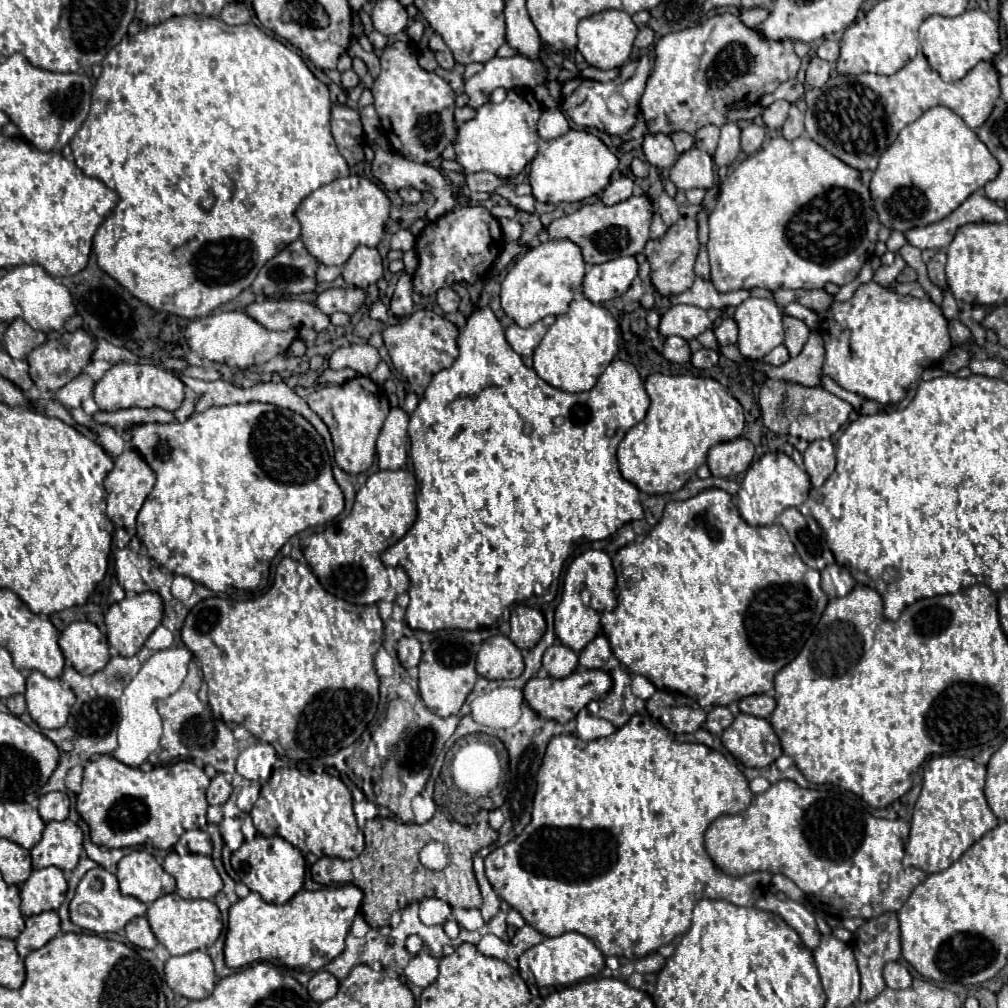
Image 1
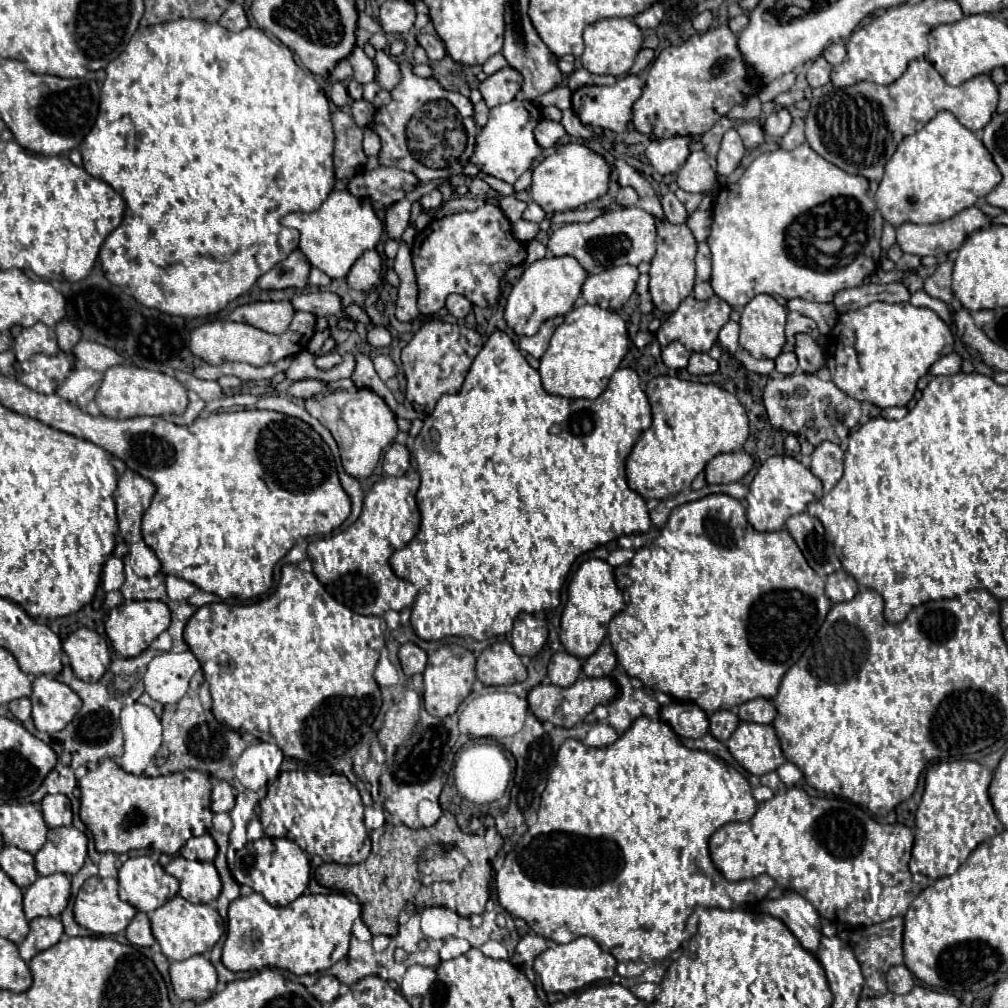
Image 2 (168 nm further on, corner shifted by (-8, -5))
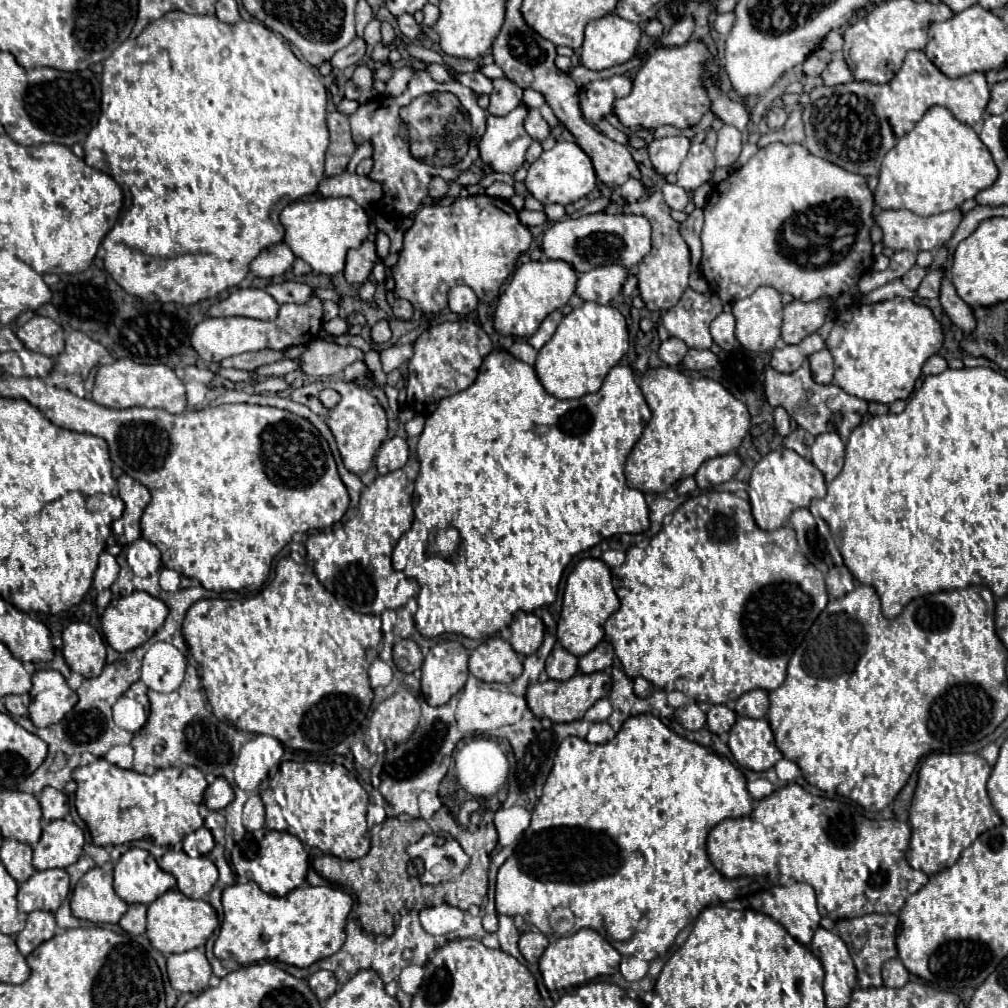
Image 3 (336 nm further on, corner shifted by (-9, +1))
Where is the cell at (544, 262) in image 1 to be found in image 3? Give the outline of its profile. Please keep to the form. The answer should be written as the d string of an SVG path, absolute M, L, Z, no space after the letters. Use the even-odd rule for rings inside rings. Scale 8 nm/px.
M527 261L523 263L503 295L497 301L495 313L493 313L493 327L499 335L515 335L515 337L531 337L541 321L553 313L555 309L567 305L569 297L575 293L577 273L573 267L565 261Z

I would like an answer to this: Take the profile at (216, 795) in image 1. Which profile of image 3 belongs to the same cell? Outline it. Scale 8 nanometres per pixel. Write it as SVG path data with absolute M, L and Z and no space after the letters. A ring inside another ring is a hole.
M217 777L217 779L205 789L205 805L207 805L207 809L211 809L211 811L221 811L221 809L225 809L231 801L233 801L233 787L231 787L225 779L221 779L221 777Z

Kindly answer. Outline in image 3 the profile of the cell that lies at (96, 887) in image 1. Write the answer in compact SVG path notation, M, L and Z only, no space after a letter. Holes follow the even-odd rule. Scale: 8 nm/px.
M103 867L87 871L71 895L73 915L93 923L119 923L127 907L129 905L113 891L113 871Z

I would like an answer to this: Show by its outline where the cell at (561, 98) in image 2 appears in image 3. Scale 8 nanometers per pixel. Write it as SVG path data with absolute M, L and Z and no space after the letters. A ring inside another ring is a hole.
M525 89L523 91L523 105L525 107L541 107L543 103L545 103L545 99L543 99L541 93L537 93L533 89Z

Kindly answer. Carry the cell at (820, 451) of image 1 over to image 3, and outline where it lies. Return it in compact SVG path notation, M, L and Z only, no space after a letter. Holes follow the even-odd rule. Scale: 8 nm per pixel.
M821 433L811 445L811 461L825 475L825 481L831 483L843 467L845 445L837 433Z

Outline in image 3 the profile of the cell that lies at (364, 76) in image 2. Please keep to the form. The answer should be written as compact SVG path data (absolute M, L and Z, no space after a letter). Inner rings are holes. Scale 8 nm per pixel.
M359 65L353 73L353 83L359 87L361 91L361 97L359 97L359 103L367 103L373 93L371 93L371 87L373 87L373 71L367 67L367 65Z

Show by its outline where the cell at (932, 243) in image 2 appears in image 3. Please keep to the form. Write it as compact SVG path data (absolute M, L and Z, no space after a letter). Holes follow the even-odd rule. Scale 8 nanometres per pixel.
M883 209L879 211L879 215L875 215L875 223L881 227L883 231L883 245L893 249L893 251L931 251L935 247L945 245L951 237L953 231L957 229L959 221L961 221L961 211L947 211L947 213L939 213L939 215L931 215L931 217L919 217L913 211L907 209Z

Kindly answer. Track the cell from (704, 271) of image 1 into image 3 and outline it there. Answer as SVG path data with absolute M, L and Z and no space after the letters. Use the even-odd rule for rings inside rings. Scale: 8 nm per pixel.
M695 209L691 215L687 215L687 219L683 223L679 223L679 233L691 251L691 263L695 267L701 261L701 241L699 241L701 227L703 227L703 211L701 209Z

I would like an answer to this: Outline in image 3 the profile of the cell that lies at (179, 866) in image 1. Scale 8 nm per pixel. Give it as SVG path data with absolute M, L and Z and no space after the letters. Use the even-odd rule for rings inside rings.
M167 851L161 857L159 867L171 873L177 879L179 891L191 899L207 897L217 883L217 867L205 855L191 859L183 851Z

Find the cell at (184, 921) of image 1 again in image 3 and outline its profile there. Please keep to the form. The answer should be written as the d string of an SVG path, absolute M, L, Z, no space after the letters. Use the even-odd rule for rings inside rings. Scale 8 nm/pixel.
M177 889L167 891L147 907L147 937L151 945L165 957L171 953L185 953L189 949L205 945L205 941L211 937L217 925L219 925L217 913L207 901L189 899Z

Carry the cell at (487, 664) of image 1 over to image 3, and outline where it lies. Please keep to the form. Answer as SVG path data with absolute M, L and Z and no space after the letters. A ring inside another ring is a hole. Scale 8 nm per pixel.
M501 637L485 639L469 657L469 673L485 683L511 683L523 671L513 647Z

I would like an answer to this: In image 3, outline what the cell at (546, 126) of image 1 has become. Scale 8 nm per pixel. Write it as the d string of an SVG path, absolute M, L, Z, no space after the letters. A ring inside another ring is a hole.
M529 109L529 115L525 117L525 131L535 139L535 141L543 141L549 137L549 125L547 121L541 117L539 109Z

